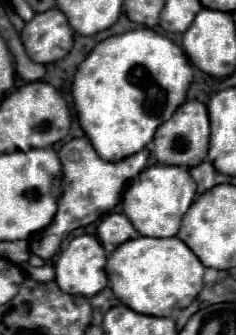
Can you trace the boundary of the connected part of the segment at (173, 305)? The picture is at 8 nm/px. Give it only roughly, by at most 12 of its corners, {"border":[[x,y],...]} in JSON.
{"border":[[136,237],[106,263],[114,295],[170,317],[204,287],[178,237]]}

